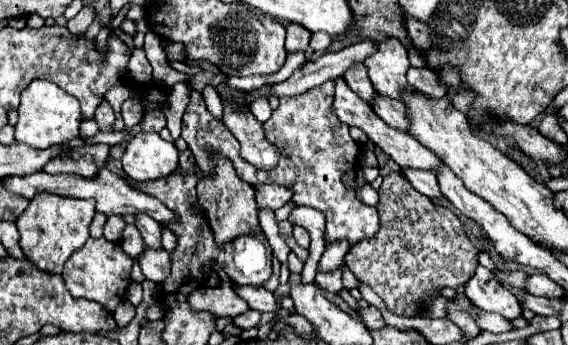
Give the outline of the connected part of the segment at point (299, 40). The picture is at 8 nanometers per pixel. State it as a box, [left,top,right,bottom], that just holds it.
[285,23,311,53]

